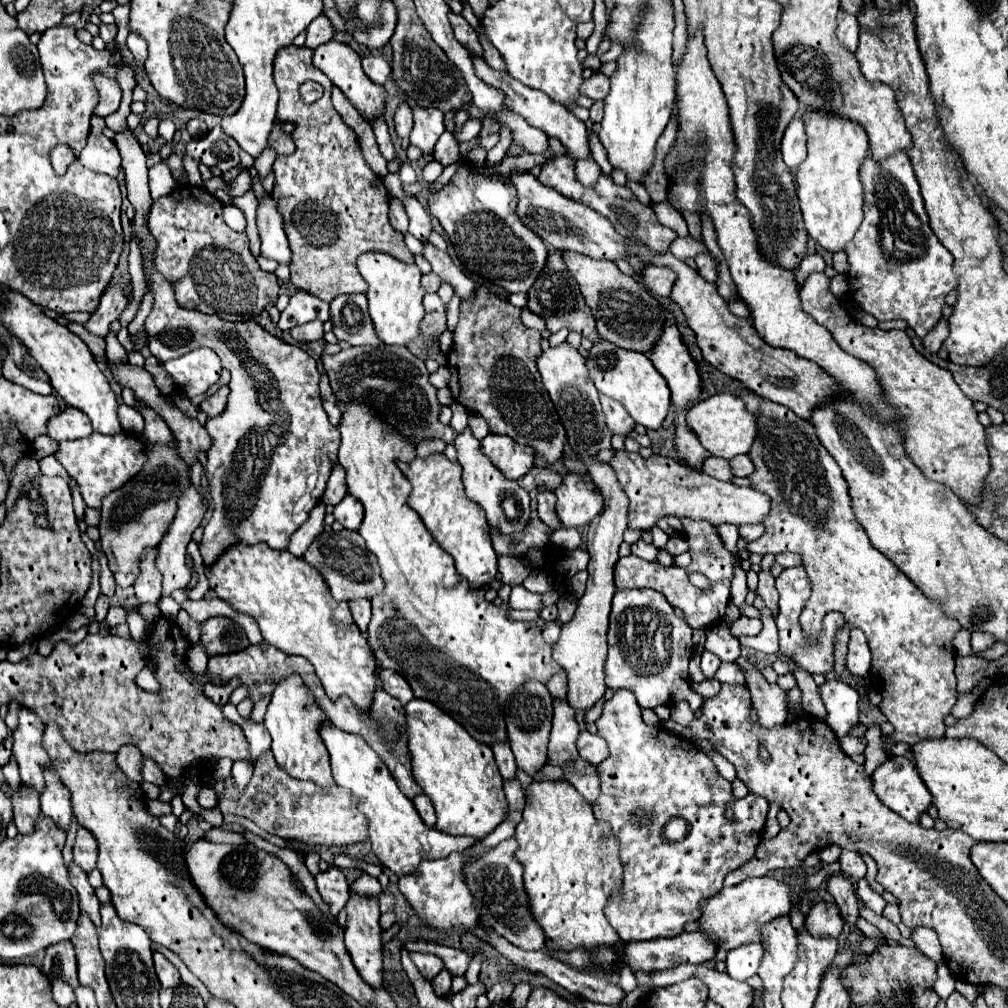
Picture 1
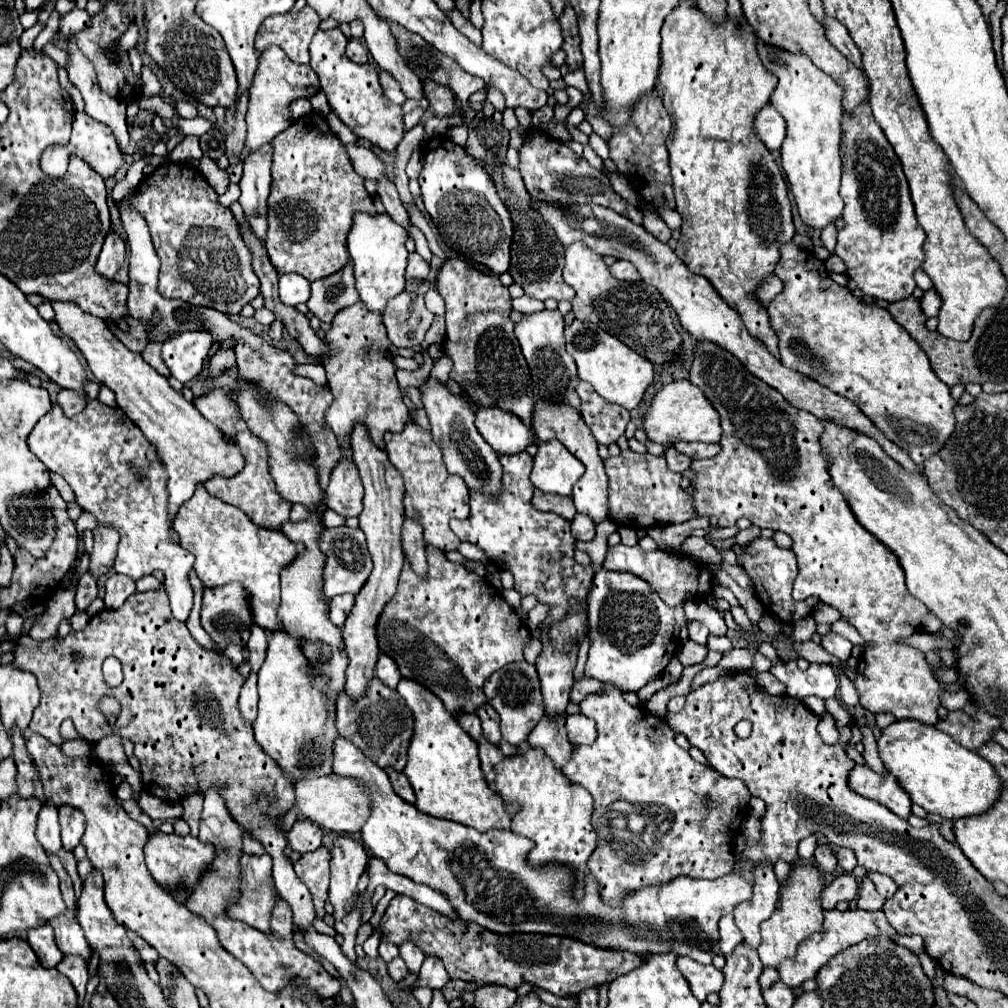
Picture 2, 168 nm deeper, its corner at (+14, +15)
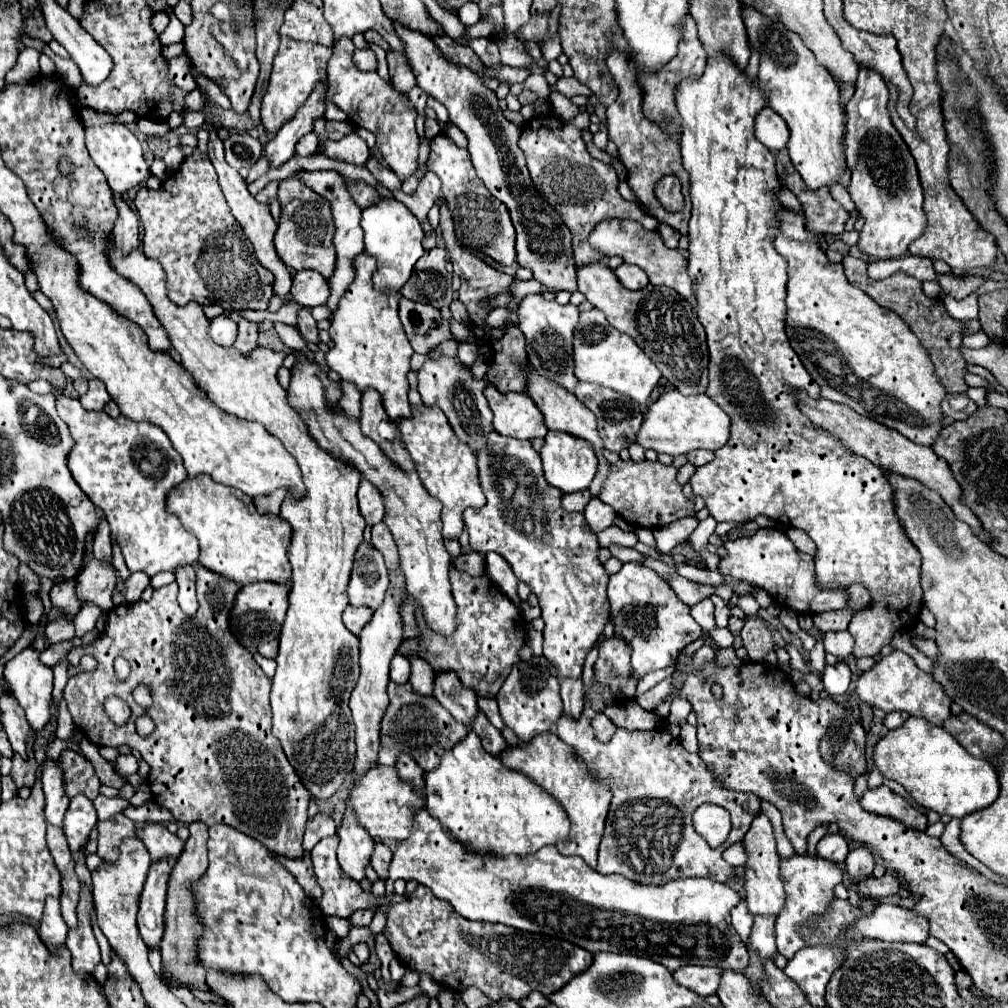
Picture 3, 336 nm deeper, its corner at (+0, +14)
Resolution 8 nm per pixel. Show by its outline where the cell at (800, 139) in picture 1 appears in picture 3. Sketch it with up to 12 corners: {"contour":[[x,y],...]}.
{"contour":[[764,106],[754,118],[758,142],[782,150],[790,130],[782,116]]}

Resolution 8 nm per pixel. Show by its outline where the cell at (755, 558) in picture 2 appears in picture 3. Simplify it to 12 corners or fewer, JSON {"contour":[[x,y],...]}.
{"contour":[[776,528],[724,540],[718,572],[800,614],[842,610],[814,558]]}

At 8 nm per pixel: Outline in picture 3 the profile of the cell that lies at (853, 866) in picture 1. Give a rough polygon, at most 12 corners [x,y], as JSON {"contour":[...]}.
{"contour":[[866,848],[848,852],[846,870],[854,880],[872,876],[874,856]]}

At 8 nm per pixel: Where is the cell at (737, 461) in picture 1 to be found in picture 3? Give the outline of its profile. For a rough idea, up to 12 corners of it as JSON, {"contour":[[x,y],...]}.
{"contour":[[692,450],[686,454],[690,464],[702,466],[714,460],[710,450]]}

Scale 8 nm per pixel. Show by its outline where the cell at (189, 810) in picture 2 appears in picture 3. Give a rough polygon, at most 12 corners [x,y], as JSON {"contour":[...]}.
{"contour":[[204,822],[188,826],[168,880],[160,944],[172,984],[206,990],[190,884],[208,868]]}

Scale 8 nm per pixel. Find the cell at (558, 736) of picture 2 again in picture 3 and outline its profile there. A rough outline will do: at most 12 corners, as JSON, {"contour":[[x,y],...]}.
{"contour":[[582,678],[562,680],[564,714],[580,718],[584,708]]}

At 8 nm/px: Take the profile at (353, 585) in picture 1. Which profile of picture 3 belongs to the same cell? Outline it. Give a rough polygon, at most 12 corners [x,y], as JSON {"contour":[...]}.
{"contour":[[362,542],[348,596],[376,610],[388,590],[382,554]]}

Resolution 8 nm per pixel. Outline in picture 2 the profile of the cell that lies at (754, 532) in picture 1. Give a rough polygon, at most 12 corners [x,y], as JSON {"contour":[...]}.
{"contour":[[710,517],[654,525],[646,533],[664,551],[678,551],[692,529],[708,529]]}

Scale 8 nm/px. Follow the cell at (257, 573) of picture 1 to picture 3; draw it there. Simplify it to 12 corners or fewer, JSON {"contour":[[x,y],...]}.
{"contour":[[186,478],[166,512],[198,562],[242,586],[290,586],[290,526],[250,496]]}

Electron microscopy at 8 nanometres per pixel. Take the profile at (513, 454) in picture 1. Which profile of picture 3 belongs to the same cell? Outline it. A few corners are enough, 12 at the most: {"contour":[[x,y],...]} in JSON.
{"contour":[[528,394],[484,396],[502,436],[532,440],[546,436],[542,412]]}

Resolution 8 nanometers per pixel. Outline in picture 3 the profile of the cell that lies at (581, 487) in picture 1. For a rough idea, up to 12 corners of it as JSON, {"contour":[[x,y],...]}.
{"contour":[[548,432],[540,450],[546,480],[586,490],[598,458],[590,442]]}

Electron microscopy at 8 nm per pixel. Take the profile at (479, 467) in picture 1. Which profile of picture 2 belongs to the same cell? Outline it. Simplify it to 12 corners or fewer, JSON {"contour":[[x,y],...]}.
{"contour":[[420,387],[432,437],[468,489],[502,489],[498,455],[460,395]]}

